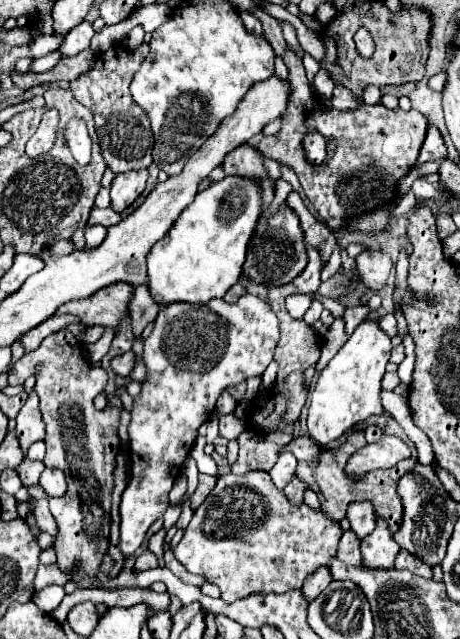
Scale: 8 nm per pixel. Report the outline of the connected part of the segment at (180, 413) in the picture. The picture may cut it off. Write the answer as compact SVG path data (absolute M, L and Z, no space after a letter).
M243 295L237 303L225 303L223 299L211 299L207 305L191 305L191 303L171 303L171 305L165 305L161 307L157 319L155 319L155 327L151 331L151 335L145 339L145 353L143 353L143 361L145 361L145 367L147 367L147 377L143 381L143 389L139 393L139 397L133 399L133 411L131 411L131 423L129 423L129 449L133 451L133 457L131 457L131 479L127 483L127 489L123 491L123 497L121 497L121 551L123 555L133 555L133 551L143 543L145 539L145 533L147 529L151 527L151 523L155 523L157 519L163 517L165 509L169 507L169 491L173 487L173 481L175 477L181 473L181 465L185 461L185 457L191 453L191 445L197 437L197 427L201 423L205 423L213 413L215 413L215 401L217 397L221 395L223 389L227 389L229 385L237 385L239 381L243 379L249 379L253 375L261 375L267 365L273 361L273 351L277 347L277 341L279 341L279 321L275 317L275 313L271 311L271 307L261 301L259 297L255 295Z

